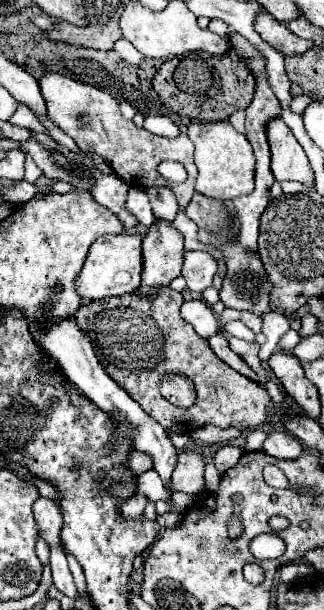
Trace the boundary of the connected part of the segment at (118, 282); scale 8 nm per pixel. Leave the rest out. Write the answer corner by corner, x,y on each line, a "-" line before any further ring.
122,233
100,237
94,245
90,245
84,267
76,277
76,291
80,293
80,303
88,305
92,301
134,293
140,287
140,271
142,271
142,249
138,235

